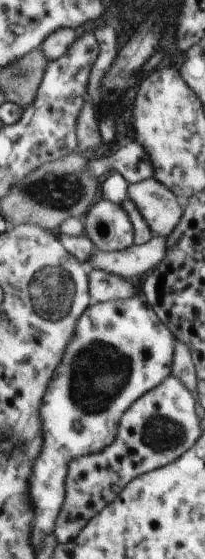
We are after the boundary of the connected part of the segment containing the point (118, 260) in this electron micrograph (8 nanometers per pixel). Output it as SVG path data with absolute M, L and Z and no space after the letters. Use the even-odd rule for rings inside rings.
M154 234L143 245L134 244L130 248L118 252L106 252L95 249L90 259L90 267L110 274L117 274L131 280L132 277L144 275L150 269L161 266L170 251L168 237Z

